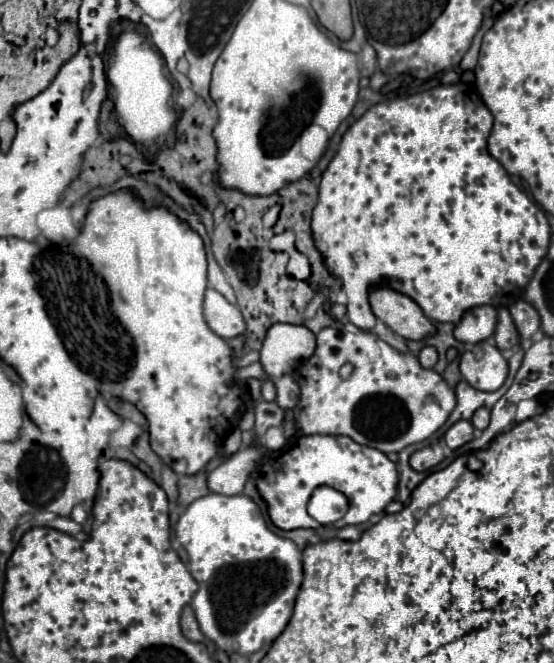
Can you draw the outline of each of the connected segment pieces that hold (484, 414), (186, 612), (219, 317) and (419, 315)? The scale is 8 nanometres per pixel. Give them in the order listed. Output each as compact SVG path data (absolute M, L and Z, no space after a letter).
M478 409L474 415L472 415L472 425L476 427L476 429L486 429L488 427L488 423L490 423L490 411L488 409Z
M186 605L182 609L182 617L180 617L180 625L182 625L182 633L190 639L190 641L204 641L204 635L198 629L198 621L196 615L192 613L192 607Z
M206 289L204 297L204 317L208 327L222 339L230 339L236 335L242 335L246 325L240 309L232 303L228 303L218 291Z
M370 287L372 313L404 339L420 341L434 333L434 325L408 295L390 287Z

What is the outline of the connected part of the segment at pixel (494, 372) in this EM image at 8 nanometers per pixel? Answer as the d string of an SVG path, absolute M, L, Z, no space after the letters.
M482 341L462 353L460 373L474 389L496 391L508 375L508 361L500 355L496 345Z

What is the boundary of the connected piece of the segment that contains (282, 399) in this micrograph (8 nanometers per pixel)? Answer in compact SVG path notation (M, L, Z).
M284 375L284 377L280 377L276 381L276 391L278 391L276 403L282 409L294 409L296 407L298 397L300 397L300 387L298 387L298 383L290 375Z

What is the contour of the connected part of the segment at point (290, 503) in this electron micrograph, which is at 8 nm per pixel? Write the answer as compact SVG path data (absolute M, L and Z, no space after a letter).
M300 435L282 455L278 461L268 461L262 469L262 475L258 479L258 491L262 495L262 499L268 503L268 513L270 519L274 521L276 527L290 531L290 529L316 529L320 527L318 521L314 521L308 513L306 513L306 505L312 497L312 491L320 485L328 485L334 487L338 491L342 491L348 499L350 499L350 507L348 513L342 517L342 521L336 523L336 527L340 525L358 525L358 523L366 523L372 515L378 515L386 509L386 505L390 501L396 499L396 489L398 489L398 471L396 465L378 449L366 447L366 445L358 445L356 441L352 441L350 437L344 435Z

